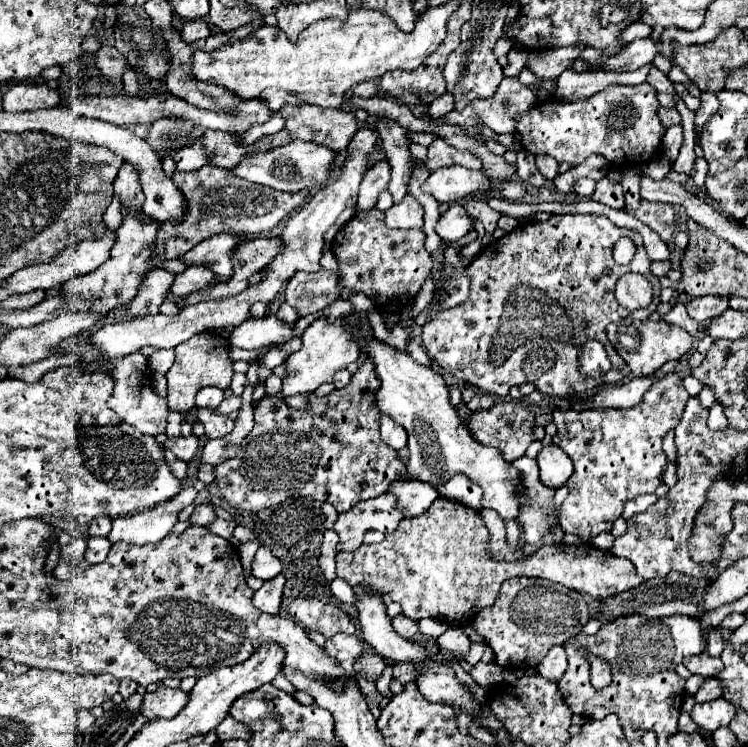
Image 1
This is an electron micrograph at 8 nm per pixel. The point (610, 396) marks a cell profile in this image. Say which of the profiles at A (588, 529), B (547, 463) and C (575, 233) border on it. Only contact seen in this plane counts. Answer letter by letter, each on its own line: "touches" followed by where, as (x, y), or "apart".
A: touches (624, 407)
B: apart
C: touches (604, 386)

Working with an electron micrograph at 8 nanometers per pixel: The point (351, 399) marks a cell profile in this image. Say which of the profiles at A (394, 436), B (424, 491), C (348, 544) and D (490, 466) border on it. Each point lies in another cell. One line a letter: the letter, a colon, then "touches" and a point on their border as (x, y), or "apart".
A: touches (381, 436)
B: touches (397, 479)
C: touches (362, 501)
D: touches (378, 385)

